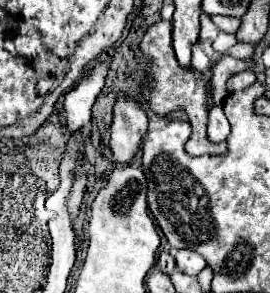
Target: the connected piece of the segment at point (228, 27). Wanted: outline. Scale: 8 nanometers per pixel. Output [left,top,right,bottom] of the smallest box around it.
[211,17,241,33]

